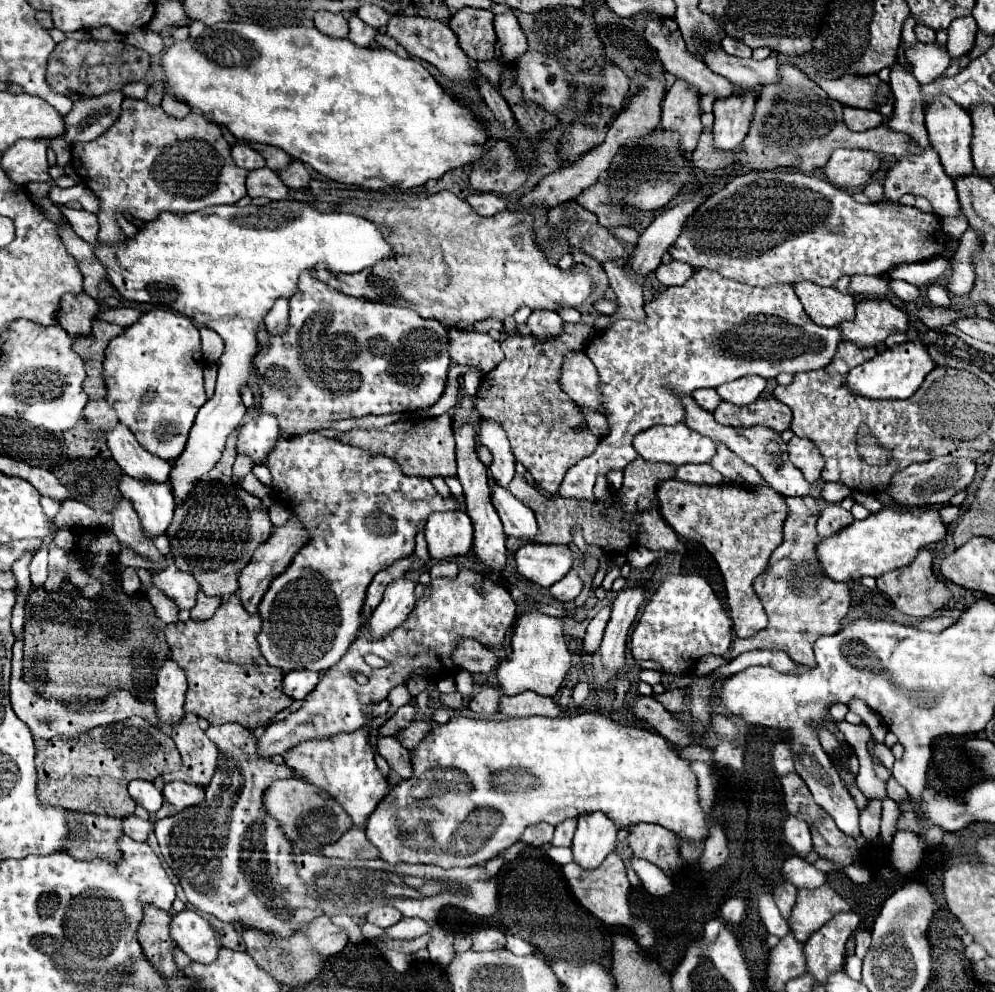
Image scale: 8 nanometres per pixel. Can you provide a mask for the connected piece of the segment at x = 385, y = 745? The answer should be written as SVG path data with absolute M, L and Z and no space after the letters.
M378 737L376 749L388 761L388 765L390 765L390 769L394 773L398 773L402 779L412 777L414 771L412 771L410 751L404 749L398 739L394 739L394 737Z

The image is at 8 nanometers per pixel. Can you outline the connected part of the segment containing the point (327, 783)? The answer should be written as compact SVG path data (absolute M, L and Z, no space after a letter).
M378 701L372 703L366 713L364 727L356 729L354 733L338 733L328 739L306 739L292 749L284 753L284 763L294 771L294 777L308 781L310 785L328 791L352 817L356 827L364 827L372 811L378 807L378 803L392 791L388 779L382 775L382 771L374 763L374 751L368 739L370 725L376 717L384 715L390 709L390 701Z

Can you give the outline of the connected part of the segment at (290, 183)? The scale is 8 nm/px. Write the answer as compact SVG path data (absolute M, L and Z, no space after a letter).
M296 159L290 161L284 169L280 169L278 171L278 177L282 179L282 183L286 187L292 187L292 189L302 189L310 181L310 173L306 171L304 163L302 161L296 161Z

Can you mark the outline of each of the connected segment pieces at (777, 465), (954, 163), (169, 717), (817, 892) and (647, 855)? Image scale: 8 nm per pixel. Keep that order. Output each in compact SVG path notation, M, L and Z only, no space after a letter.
M684 395L682 399L684 411L686 411L686 425L706 437L710 437L716 443L724 443L730 451L734 451L740 459L744 459L746 463L750 463L752 467L758 469L758 473L764 477L764 481L774 487L778 493L782 493L784 497L806 497L812 495L812 483L808 483L802 475L802 471L790 463L788 459L788 445L786 441L780 439L780 435L776 431L772 431L770 427L724 427L720 423L716 423L714 415L708 413L706 409L702 409L690 395Z
M944 93L936 95L926 107L926 129L928 129L928 137L930 137L930 143L932 143L932 149L936 149L936 153L940 155L944 171L950 177L962 177L962 175L974 173L974 163L972 163L972 157L970 157L972 121L970 121L970 113L964 107L956 105Z
M166 659L154 689L154 705L158 719L162 723L182 721L182 717L186 715L184 699L186 699L186 675L180 667L176 667L172 659Z
M830 885L820 889L798 889L796 905L792 909L792 931L798 941L806 943L806 939L826 921L848 909L850 905Z
M640 823L628 835L628 845L634 857L646 859L660 867L666 875L674 875L682 863L680 853L676 851L676 835L658 825Z

